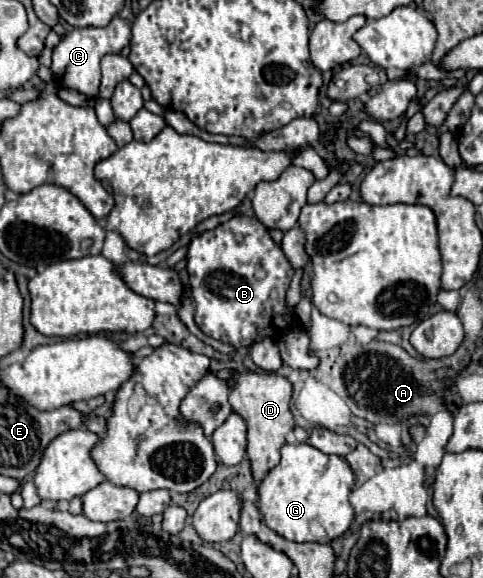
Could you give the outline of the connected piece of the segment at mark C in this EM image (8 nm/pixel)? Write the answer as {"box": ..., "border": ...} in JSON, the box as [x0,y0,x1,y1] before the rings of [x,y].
{"box":[53,16,131,98],"border":[[[115,16],[107,26],[103,28],[75,28],[73,32],[65,34],[61,42],[53,48],[53,76],[55,82],[61,88],[77,90],[85,94],[87,98],[99,96],[99,84],[101,84],[101,58],[105,54],[119,54],[123,46],[127,46],[131,40],[131,22]]]}

